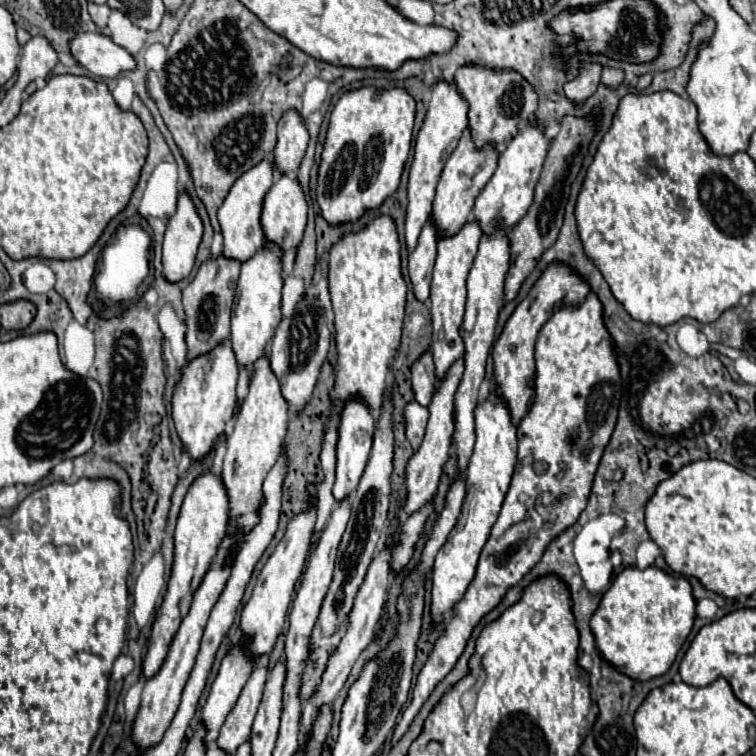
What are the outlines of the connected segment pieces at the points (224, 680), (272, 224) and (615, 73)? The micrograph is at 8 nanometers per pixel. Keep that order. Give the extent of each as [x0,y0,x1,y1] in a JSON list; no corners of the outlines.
[[202,635,256,745],[262,173,308,253],[602,67,624,87]]

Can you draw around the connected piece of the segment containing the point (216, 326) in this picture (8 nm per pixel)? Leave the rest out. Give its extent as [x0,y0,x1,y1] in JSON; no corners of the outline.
[182,253,240,359]

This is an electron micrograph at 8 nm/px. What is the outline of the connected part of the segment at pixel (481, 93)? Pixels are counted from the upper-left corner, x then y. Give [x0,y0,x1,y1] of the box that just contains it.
[454,65,538,147]

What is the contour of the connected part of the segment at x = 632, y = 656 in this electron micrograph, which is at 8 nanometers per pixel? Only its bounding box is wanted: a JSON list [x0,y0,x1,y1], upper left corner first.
[590,567,696,681]

